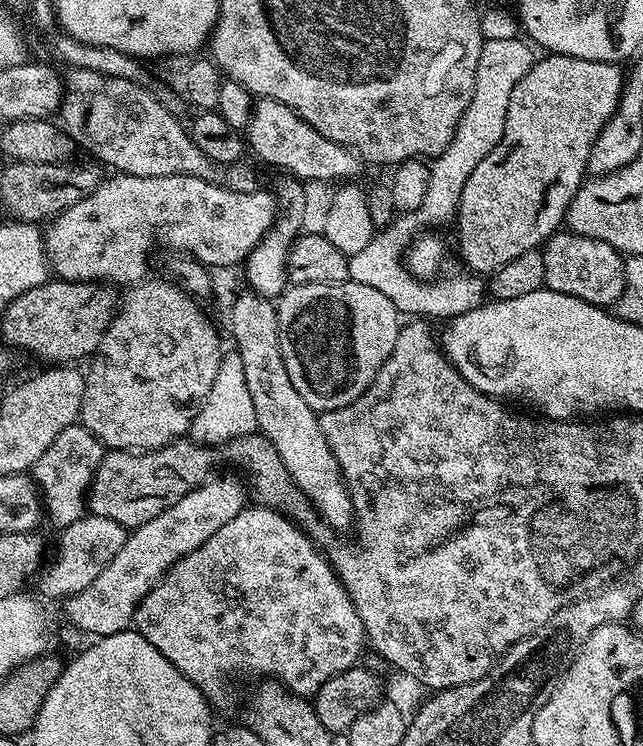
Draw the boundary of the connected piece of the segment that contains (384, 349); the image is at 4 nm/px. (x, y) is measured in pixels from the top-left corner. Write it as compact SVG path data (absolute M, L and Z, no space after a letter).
M349 279L341 284L292 284L279 297L276 313L282 362L286 362L290 382L294 382L294 390L298 390L317 413L338 410L364 393L370 382L374 382L378 370L382 370L382 362L390 358L402 323L401 313L386 294L374 290L374 286L362 286Z

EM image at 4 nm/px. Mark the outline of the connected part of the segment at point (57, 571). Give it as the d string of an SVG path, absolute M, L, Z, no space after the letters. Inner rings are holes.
M86 514L78 522L66 526L59 533L60 541L56 544L56 553L41 567L38 573L40 588L48 596L67 598L86 590L106 566L110 566L114 554L126 546L129 529L124 528L114 518L102 518ZM52 560L52 561L51 561Z

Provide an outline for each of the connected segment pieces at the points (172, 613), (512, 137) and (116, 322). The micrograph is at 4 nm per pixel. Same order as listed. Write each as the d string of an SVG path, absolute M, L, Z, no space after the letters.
M263 506L244 507L238 515L230 518L230 522L226 522L222 526L222 530L218 530L212 537L206 538L206 542L202 542L202 546L198 546L198 550L182 557L153 586L150 594L146 594L146 598L142 598L136 611L134 628L135 631L144 635L146 642L150 642L150 646L154 646L154 650L158 650L158 654L162 654L162 658L170 658L170 662L174 662L174 666L178 666L178 670L182 674L186 674L186 678L190 678L190 682L194 682L194 686L198 686L198 690L202 690L202 694L217 713L228 712L235 706L236 688L232 683L235 682L236 676L242 675L243 672L249 672L252 676L260 676L259 678L278 680L295 696L312 698L322 686L322 682L334 678L334 674L342 674L347 668L357 667L359 660L356 659L363 654L364 648L366 652L362 618L358 616L358 610L354 606L350 594L342 586L340 579L336 577L336 572L332 569L332 563L329 562L327 555L295 520L285 516L283 512L277 512L275 508Z
M548 54L545 57L545 60L537 59L532 68L518 82L518 86L514 86L514 90L510 94L510 106L506 106L506 126L502 130L502 138L498 142L498 146L494 146L494 150L490 150L490 154L486 154L486 158L482 158L482 162L478 162L478 166L474 166L474 174L470 174L470 178L466 178L466 186L460 195L460 207L456 209L454 217L456 240L460 243L460 256L464 259L463 267L476 274L491 274L506 262L518 258L518 254L537 251L544 241L565 223L570 202L585 179L590 150L594 146L596 135L602 130L602 126L606 126L606 122L614 114L624 89L626 72L619 63L607 64L597 60L555 54Z
M145 278L139 284L133 284L123 293L119 301L116 314L113 316L106 334L102 334L102 342L98 350L91 357L92 365L86 368L84 377L84 393L82 394L82 410L80 411L79 423L83 424L86 430L90 430L98 439L105 449L108 450L139 450L140 452L151 452L154 448L161 448L167 444L173 443L189 435L192 418L200 403L210 394L210 386L214 386L214 378L218 374L218 366L222 355L220 348L220 336L216 333L216 328L212 325L212 320L206 313L200 312L200 308L195 299L189 296L179 284L171 279L152 280Z

